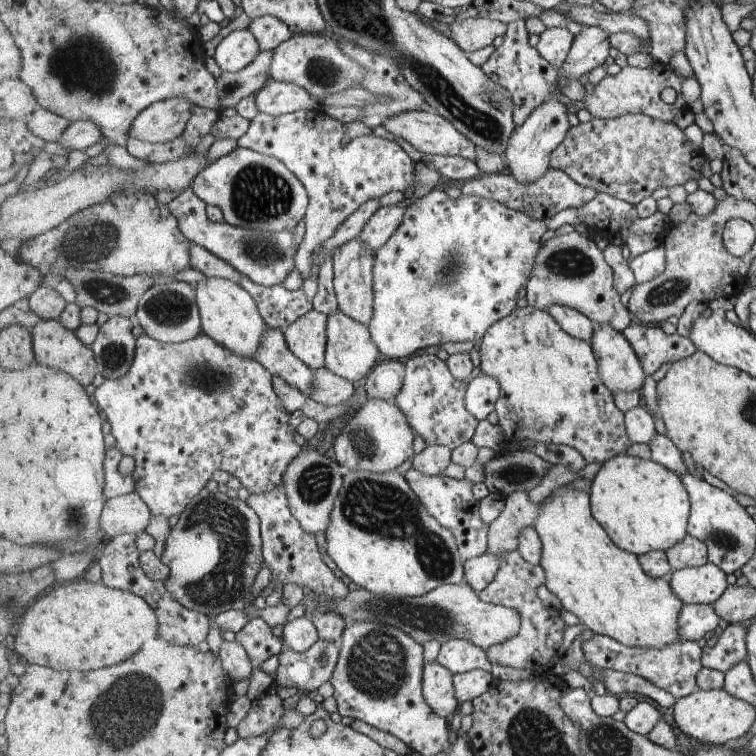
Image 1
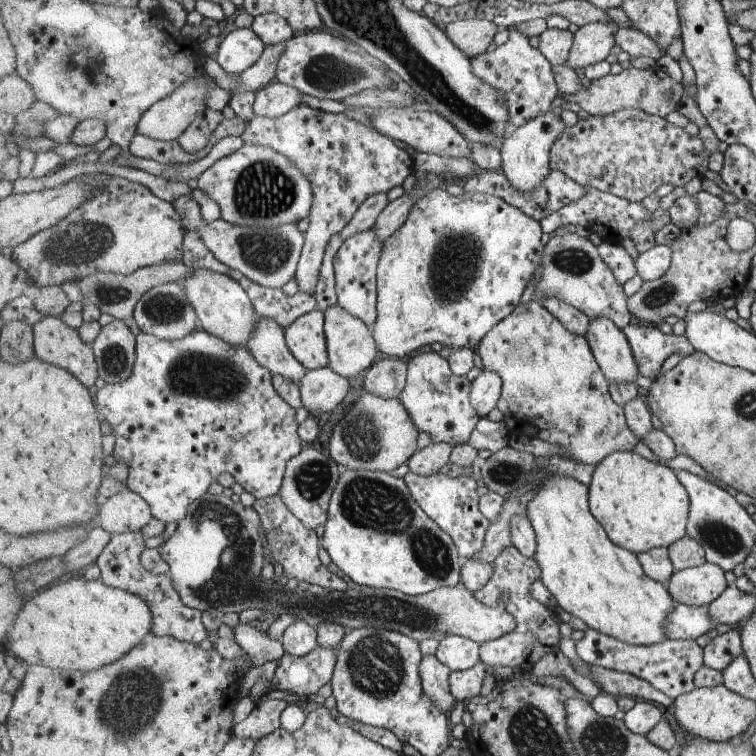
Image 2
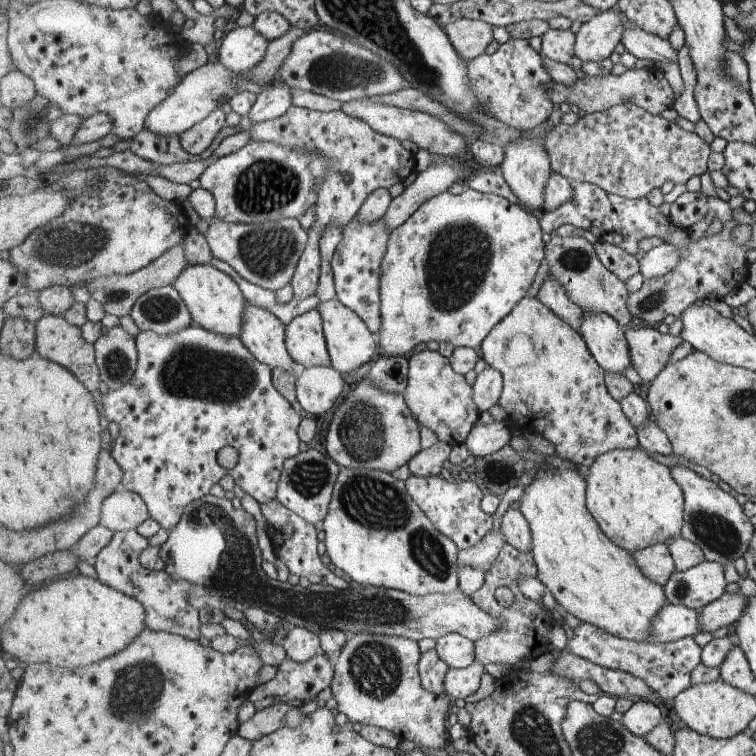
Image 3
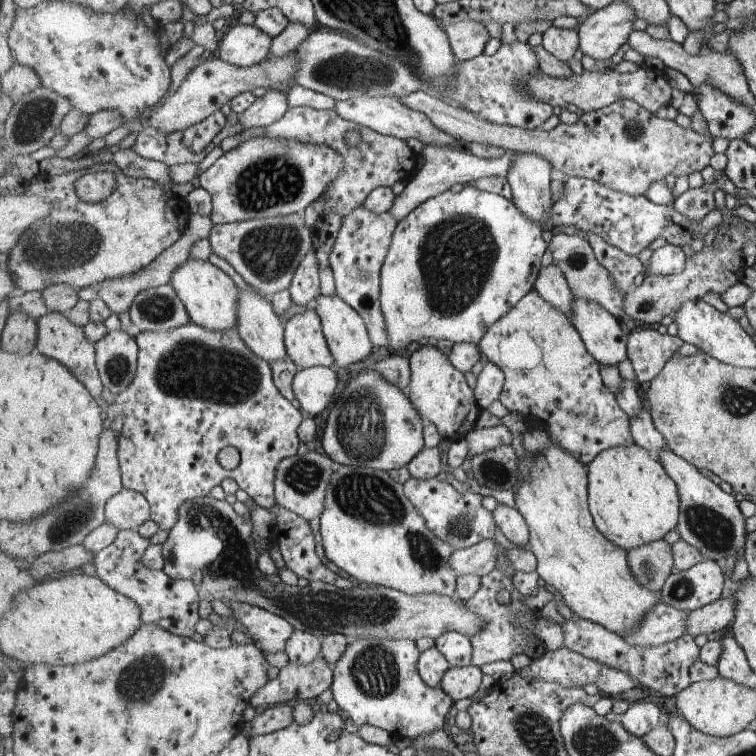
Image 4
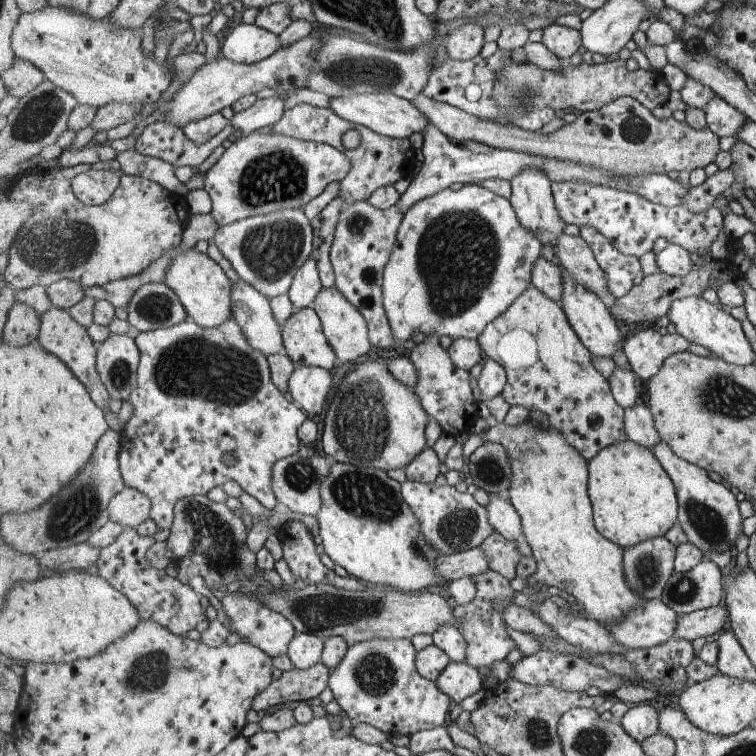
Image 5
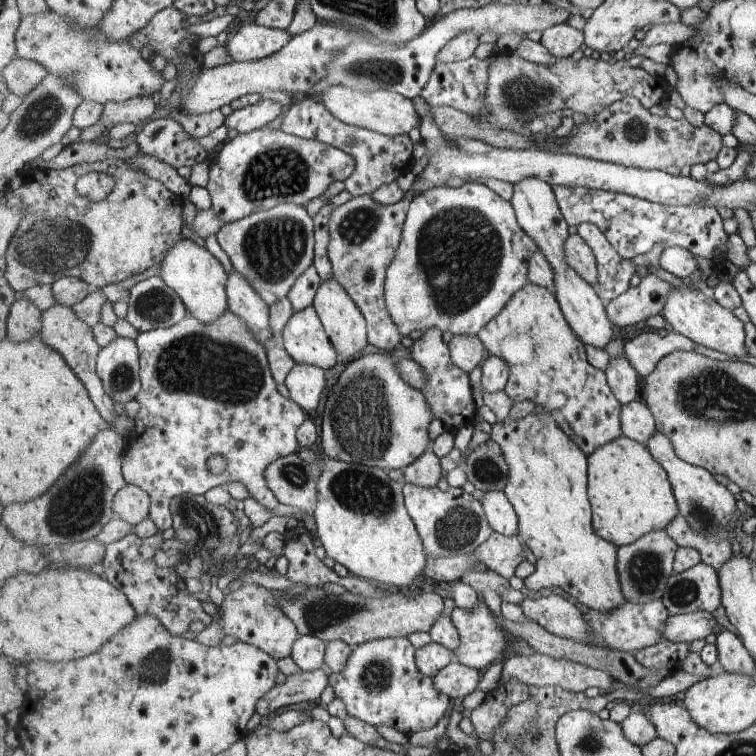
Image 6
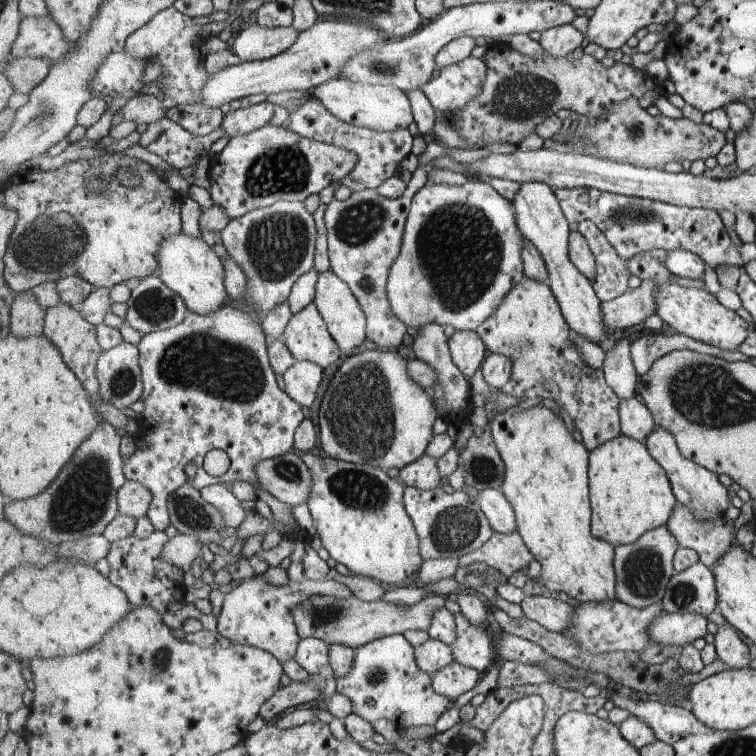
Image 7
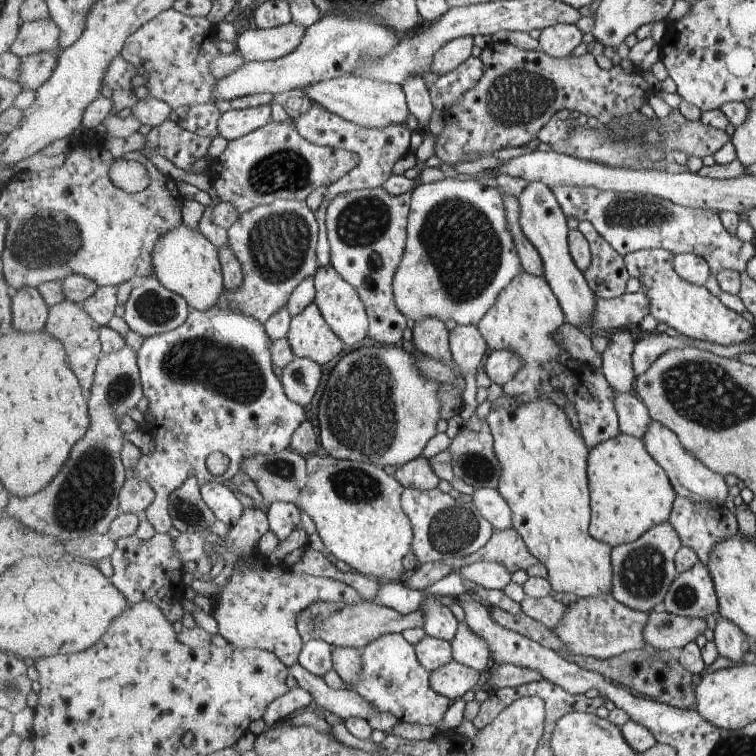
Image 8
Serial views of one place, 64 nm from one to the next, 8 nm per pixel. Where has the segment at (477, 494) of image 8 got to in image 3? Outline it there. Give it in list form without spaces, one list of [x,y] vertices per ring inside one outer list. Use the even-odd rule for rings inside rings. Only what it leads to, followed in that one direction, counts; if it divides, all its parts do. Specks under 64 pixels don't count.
[[[507,509],[501,518],[500,529],[505,533],[506,539],[515,548],[529,552],[533,548],[533,535],[530,521],[520,509]]]

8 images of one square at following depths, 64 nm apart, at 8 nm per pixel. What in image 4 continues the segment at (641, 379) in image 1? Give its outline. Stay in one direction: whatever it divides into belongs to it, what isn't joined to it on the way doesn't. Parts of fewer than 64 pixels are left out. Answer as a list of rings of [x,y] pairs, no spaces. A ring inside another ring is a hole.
[[[574,298],[574,314],[571,320],[573,320],[575,329],[581,334],[589,353],[600,364],[616,366],[619,362],[629,359],[628,332],[623,328],[623,322],[605,311],[600,305]]]

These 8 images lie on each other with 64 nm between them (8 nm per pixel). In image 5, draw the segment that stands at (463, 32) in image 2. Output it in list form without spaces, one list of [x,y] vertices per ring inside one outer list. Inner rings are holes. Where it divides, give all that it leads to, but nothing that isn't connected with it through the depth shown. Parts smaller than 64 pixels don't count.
[[[466,23],[451,30],[445,40],[445,50],[450,59],[455,61],[478,58],[483,46],[485,46],[485,30],[476,23]]]

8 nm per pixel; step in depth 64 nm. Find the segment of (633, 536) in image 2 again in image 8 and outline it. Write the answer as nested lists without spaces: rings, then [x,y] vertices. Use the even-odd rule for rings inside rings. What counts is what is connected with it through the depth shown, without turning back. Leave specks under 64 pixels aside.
[[[621,433],[590,449],[587,474],[592,508],[591,536],[618,547],[670,520],[678,494],[667,471],[647,450],[643,439]]]

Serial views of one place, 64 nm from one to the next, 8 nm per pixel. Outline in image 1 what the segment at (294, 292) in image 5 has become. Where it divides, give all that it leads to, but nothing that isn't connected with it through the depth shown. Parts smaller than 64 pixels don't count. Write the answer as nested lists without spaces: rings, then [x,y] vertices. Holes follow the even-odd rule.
[[[323,107],[313,110],[299,110],[281,116],[271,116],[270,114],[259,113],[252,121],[249,130],[245,136],[238,140],[238,146],[243,148],[253,148],[257,152],[263,154],[271,154],[277,156],[281,162],[285,163],[291,172],[298,176],[302,184],[305,184],[307,192],[310,193],[310,207],[305,215],[306,234],[299,247],[296,256],[296,269],[303,274],[303,280],[307,280],[311,276],[311,270],[317,262],[317,254],[321,250],[321,246],[329,240],[347,220],[349,216],[369,200],[373,198],[383,198],[389,192],[407,192],[409,188],[415,188],[415,162],[417,156],[409,147],[401,146],[393,141],[383,138],[383,136],[375,136],[375,134],[365,134],[356,136],[345,142],[342,133],[348,126],[339,120],[333,119],[325,114]]]

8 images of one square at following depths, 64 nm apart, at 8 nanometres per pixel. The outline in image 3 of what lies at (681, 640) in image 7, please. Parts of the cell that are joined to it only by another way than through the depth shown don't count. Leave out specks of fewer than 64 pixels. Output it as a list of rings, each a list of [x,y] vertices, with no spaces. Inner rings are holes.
[[[733,591],[725,593],[721,598],[714,600],[713,603],[708,604],[705,608],[699,611],[699,618],[701,618],[701,632],[717,632],[719,628],[727,628],[733,626],[743,612],[749,606],[749,597],[742,593]]]

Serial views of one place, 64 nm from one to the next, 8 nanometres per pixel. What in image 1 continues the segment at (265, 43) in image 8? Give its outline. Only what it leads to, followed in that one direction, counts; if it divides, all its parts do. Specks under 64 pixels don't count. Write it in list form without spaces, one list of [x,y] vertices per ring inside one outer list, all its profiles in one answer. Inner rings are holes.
[[[246,28],[229,33],[218,44],[213,58],[222,71],[236,73],[247,68],[259,54],[259,40]]]

